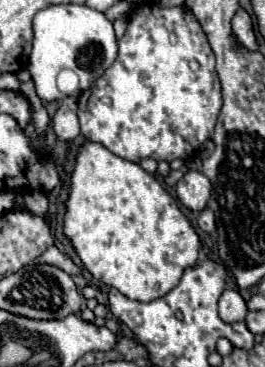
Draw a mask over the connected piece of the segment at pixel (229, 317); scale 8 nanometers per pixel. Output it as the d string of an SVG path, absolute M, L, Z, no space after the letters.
M225 290L219 298L219 316L223 322L239 322L247 316L247 304L237 290Z

